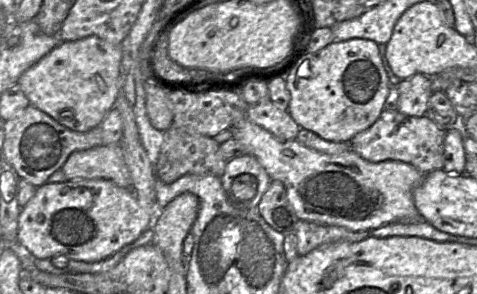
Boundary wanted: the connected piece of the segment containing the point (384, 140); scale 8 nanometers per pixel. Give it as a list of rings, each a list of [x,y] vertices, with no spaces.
[[[384,109],[368,129],[356,134],[350,149],[370,162],[396,160],[412,165],[423,174],[444,169],[444,139],[446,131],[427,116],[412,117],[398,110]]]

